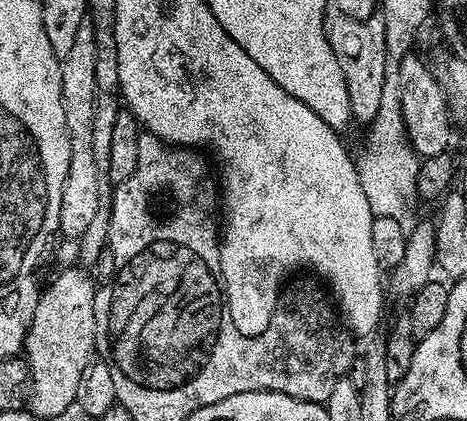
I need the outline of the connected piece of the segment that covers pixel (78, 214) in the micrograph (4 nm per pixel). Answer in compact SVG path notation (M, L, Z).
M86 20L74 36L74 45L66 52L60 64L62 72L62 108L66 111L66 132L70 136L70 168L66 172L66 184L62 184L62 216L60 217L60 234L63 237L78 240L86 232L94 212L98 212L98 164L94 164L94 108L96 107L96 84L94 71L97 68L98 41L95 40L95 25Z

